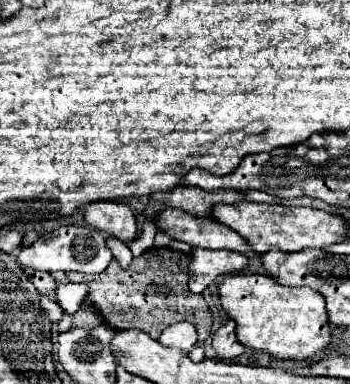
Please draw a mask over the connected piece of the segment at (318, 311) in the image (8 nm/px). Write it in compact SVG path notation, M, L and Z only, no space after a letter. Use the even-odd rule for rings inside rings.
M226 275L220 283L220 303L224 311L236 321L238 341L250 349L270 353L278 359L310 359L326 351L332 343L332 327L328 323L328 311L324 297L308 287L286 287L270 275Z

